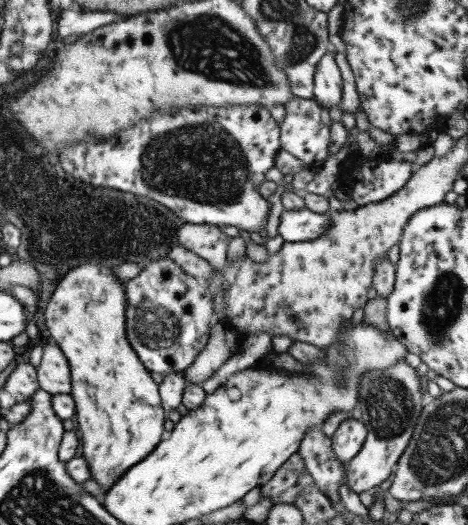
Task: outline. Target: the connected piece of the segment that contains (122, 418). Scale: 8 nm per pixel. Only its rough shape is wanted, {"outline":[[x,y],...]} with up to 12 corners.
{"outline":[[83,263],[44,320],[82,458],[108,486],[160,441],[158,386],[126,340],[125,283]]}

